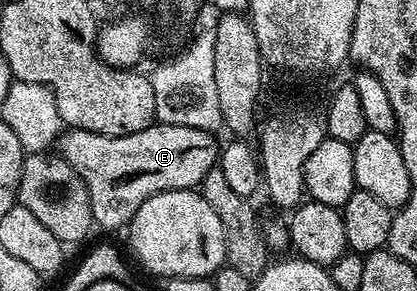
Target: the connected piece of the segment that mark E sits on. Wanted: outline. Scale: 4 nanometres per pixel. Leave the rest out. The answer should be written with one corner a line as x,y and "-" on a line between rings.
155,123
136,135
100,135
67,128
56,141
56,152
74,168
88,187
95,226
118,229
129,226
136,211
152,195
169,189
194,189
218,163
220,141
208,129

